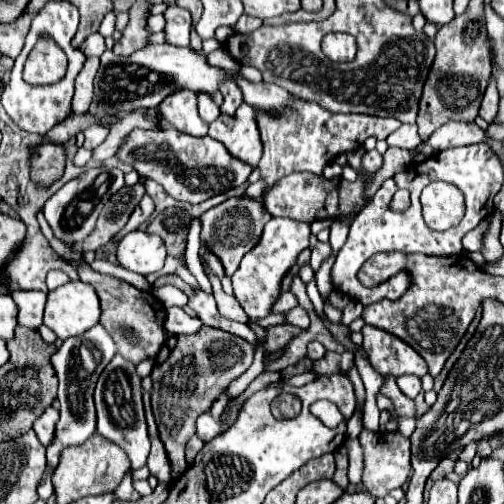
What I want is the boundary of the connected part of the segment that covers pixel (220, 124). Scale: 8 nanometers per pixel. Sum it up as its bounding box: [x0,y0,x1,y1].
[209,104,261,166]

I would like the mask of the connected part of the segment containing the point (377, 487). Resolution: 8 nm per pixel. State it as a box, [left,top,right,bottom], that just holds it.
[359,427,411,498]

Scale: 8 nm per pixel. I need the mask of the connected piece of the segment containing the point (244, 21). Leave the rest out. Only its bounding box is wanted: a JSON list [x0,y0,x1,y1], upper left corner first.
[233,14,263,34]

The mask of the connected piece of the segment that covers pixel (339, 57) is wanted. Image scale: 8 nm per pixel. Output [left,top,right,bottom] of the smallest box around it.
[323,34,355,62]

